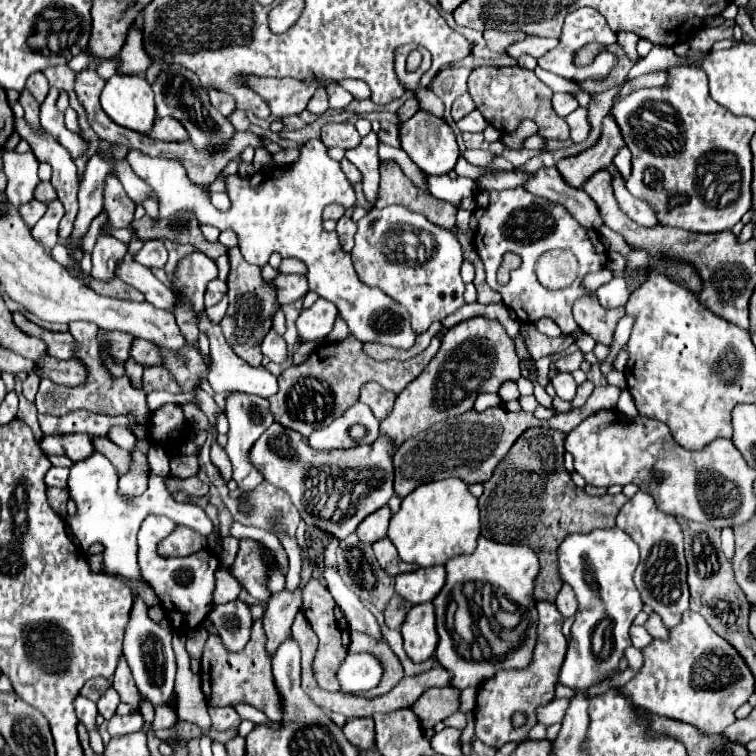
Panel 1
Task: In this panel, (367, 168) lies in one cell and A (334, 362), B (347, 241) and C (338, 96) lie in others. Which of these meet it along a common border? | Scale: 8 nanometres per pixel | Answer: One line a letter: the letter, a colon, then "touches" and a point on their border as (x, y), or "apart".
A: apart
B: apart
C: apart

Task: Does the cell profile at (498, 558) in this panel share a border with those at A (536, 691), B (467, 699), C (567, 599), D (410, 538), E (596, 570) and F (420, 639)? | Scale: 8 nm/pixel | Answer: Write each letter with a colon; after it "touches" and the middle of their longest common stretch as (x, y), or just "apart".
A: touches (531, 652)
B: touches (469, 687)
C: apart
D: touches (465, 554)
E: apart
F: touches (435, 627)

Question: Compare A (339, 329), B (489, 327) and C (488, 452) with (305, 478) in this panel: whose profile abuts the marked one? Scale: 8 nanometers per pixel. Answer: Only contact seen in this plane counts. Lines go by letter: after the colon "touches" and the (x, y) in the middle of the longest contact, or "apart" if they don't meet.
A: apart
B: touches (389, 443)
C: touches (393, 473)

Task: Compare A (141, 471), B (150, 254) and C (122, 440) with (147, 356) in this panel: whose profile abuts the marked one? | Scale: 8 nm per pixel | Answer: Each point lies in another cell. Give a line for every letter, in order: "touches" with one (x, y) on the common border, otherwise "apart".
A: apart
B: apart
C: apart

